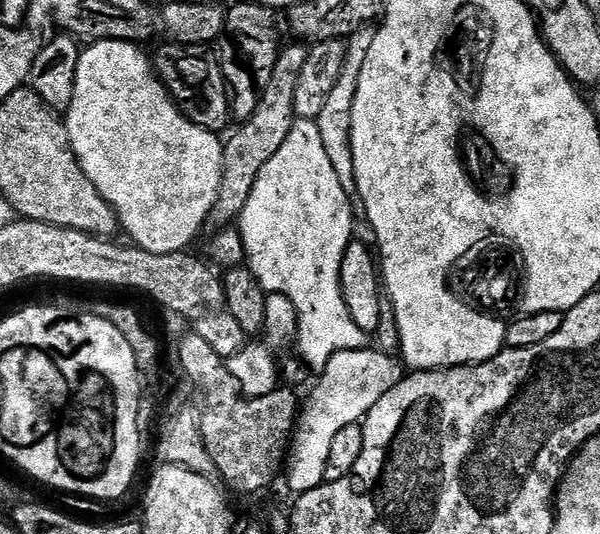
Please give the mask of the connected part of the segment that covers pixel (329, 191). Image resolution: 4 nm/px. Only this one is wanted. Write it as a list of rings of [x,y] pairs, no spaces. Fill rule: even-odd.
[[[295,120],[292,131],[288,131],[288,139],[284,139],[284,147],[264,163],[264,171],[260,171],[256,187],[252,187],[252,195],[248,195],[248,203],[238,216],[236,228],[242,234],[245,264],[252,275],[256,275],[262,290],[292,303],[298,321],[297,356],[306,363],[315,361],[318,367],[327,365],[336,356],[353,354],[368,345],[368,334],[360,331],[352,315],[348,315],[348,303],[344,303],[340,287],[340,263],[344,263],[344,251],[355,236],[354,227],[352,197],[340,187],[339,176],[324,151],[317,120]]]

